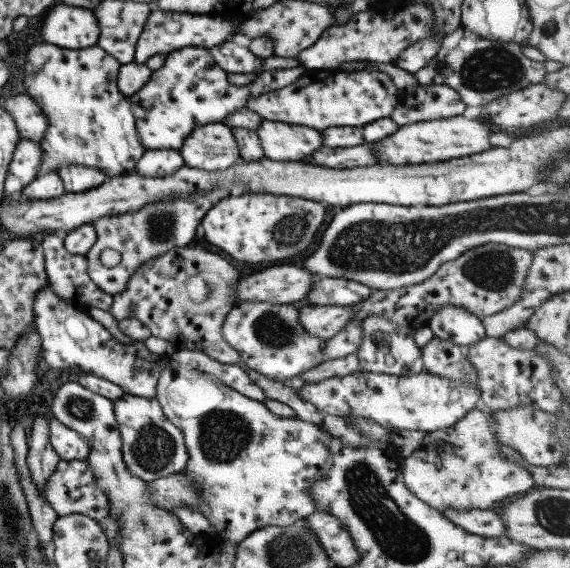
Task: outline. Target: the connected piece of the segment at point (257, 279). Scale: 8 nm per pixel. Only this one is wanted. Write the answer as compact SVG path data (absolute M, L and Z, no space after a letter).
M271 267L249 277L241 275L237 279L237 299L239 303L268 301L292 304L309 295L316 279L317 276L301 267Z

